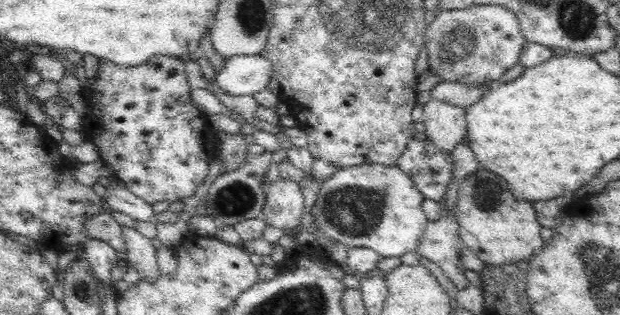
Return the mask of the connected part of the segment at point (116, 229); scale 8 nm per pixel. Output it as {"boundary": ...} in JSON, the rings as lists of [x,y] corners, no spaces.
{"boundary":[[[103,212],[87,216],[83,220],[83,229],[86,238],[101,240],[115,251],[125,251],[125,239],[120,225],[114,220],[110,212]]]}

